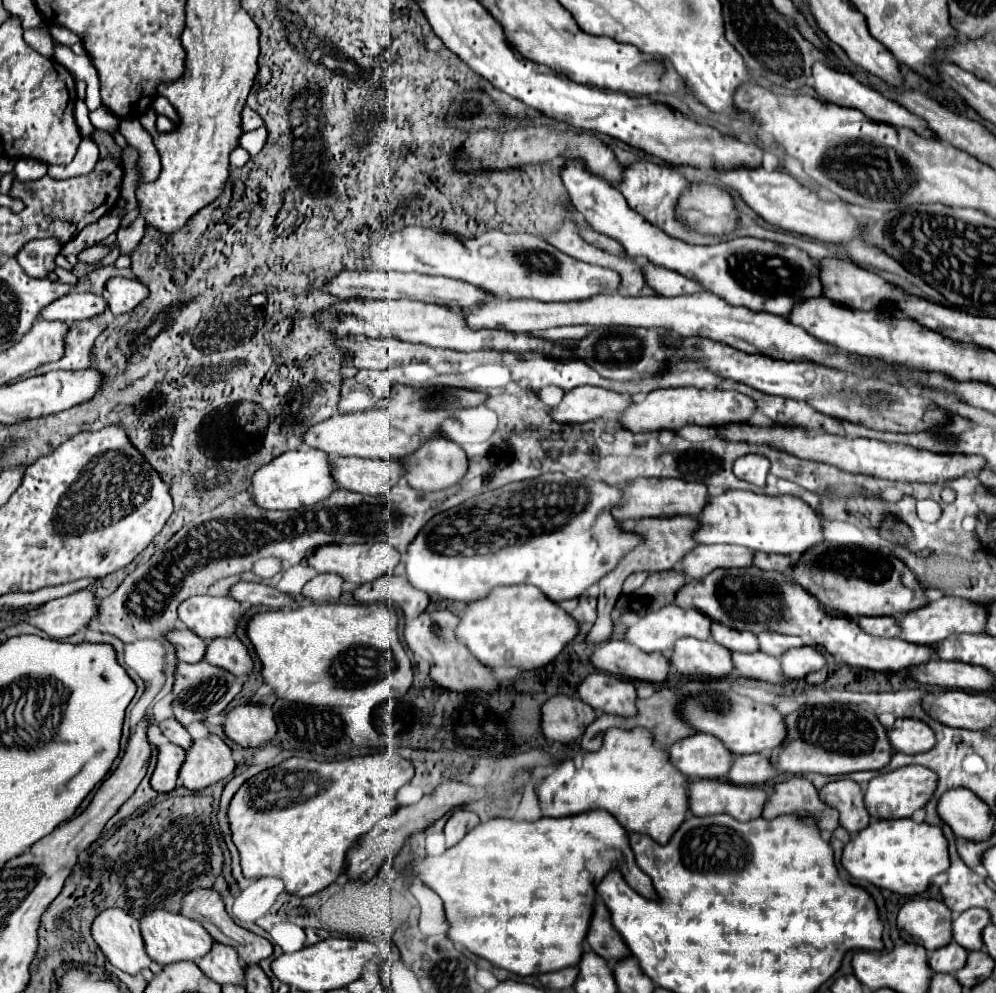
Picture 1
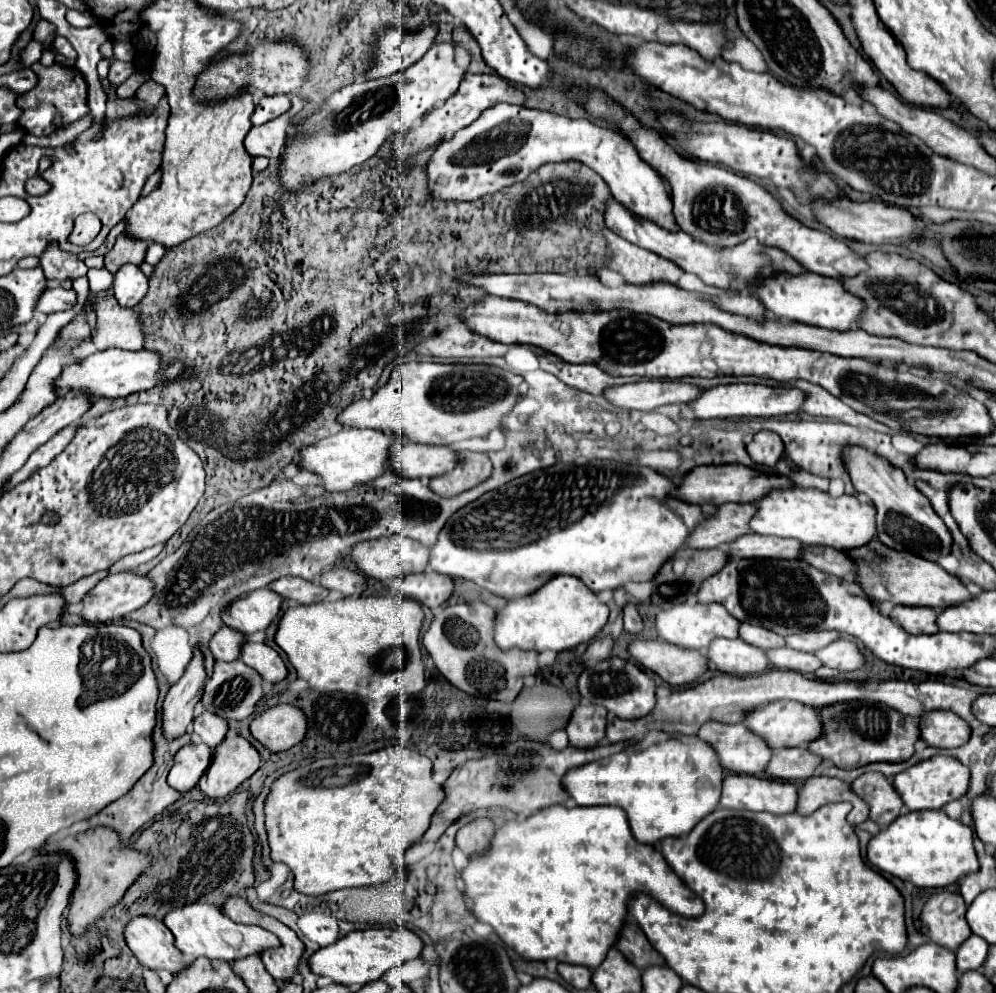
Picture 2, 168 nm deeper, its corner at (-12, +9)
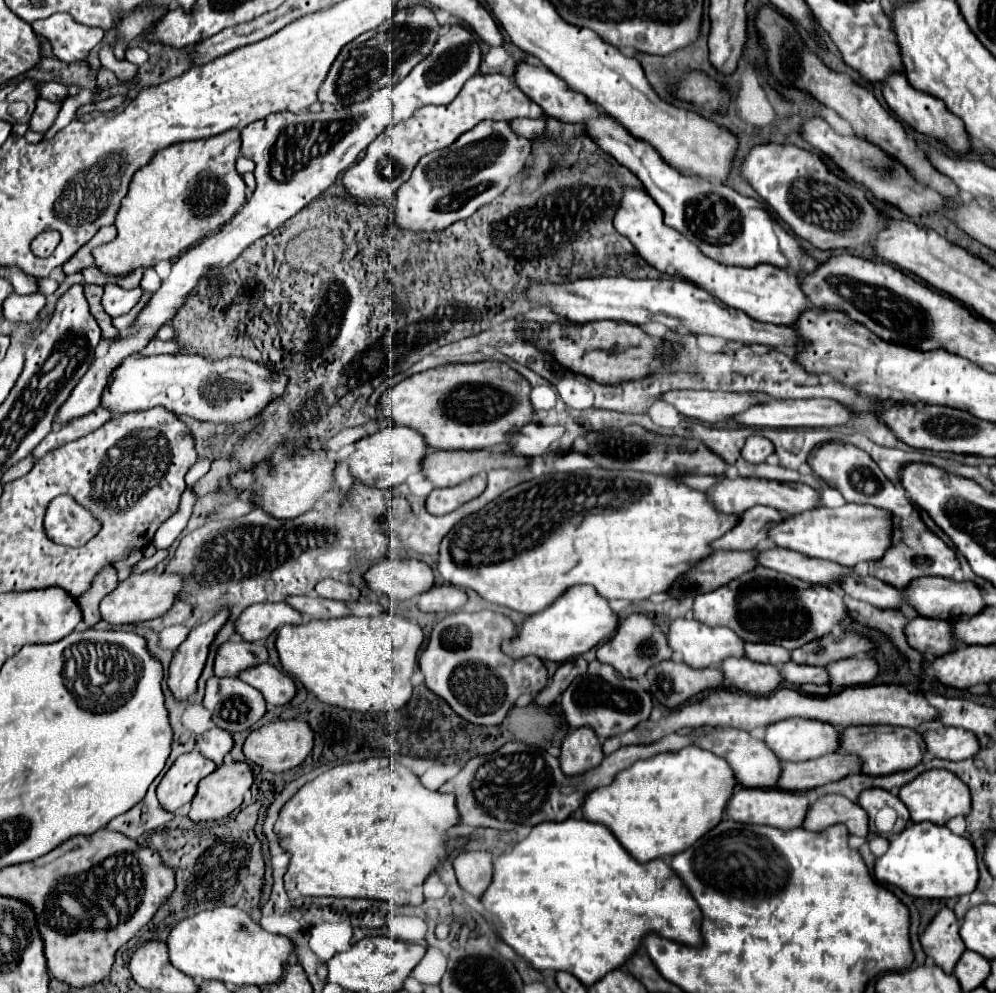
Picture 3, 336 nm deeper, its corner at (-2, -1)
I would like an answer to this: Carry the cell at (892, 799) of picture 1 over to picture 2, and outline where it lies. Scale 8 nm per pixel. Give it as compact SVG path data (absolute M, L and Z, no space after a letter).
M944 755L926 759L894 777L894 787L910 811L942 809L946 803L964 797L968 793L968 785L970 785L970 769L962 765L956 757L944 757Z

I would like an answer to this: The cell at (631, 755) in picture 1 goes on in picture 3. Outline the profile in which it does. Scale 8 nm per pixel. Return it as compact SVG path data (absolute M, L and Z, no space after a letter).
M688 745L674 753L658 753L650 759L636 761L632 767L620 771L614 781L606 787L596 787L582 801L582 815L586 821L606 825L622 847L638 861L646 863L658 857L676 855L688 849L694 841L698 841L706 831L718 825L724 817L724 807L736 789L736 779L732 769L722 757L716 757L710 751L704 751L696 745Z

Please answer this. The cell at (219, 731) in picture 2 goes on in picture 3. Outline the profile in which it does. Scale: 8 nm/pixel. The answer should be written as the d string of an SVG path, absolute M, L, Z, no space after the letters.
M212 727L210 731L198 735L198 739L196 739L198 753L202 753L206 759L212 759L216 765L222 763L224 755L232 749L232 745L234 745L232 735L218 727Z

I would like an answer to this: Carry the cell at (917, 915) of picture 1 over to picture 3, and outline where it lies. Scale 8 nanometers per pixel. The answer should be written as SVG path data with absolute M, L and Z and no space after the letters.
M944 907L936 913L936 917L930 921L930 925L920 937L924 953L932 957L934 963L942 967L946 973L952 973L956 961L966 949L958 935L958 929L960 925L954 911Z

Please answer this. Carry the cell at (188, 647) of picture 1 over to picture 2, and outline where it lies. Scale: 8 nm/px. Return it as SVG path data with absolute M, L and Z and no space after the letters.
M222 627L210 641L210 651L214 653L214 657L218 661L236 661L240 659L240 649L246 641L246 635L230 629L230 627Z

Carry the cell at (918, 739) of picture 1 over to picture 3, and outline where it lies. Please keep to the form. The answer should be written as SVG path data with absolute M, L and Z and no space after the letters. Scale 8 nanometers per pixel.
M944 727L938 731L926 731L924 743L930 755L948 761L970 759L978 753L978 739L972 731L958 727Z

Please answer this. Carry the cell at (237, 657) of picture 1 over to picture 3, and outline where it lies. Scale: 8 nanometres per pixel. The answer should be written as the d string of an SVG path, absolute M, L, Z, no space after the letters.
M260 663L250 671L242 671L242 675L238 677L248 685L252 685L254 689L258 689L264 695L268 705L284 705L296 693L294 681L270 663Z

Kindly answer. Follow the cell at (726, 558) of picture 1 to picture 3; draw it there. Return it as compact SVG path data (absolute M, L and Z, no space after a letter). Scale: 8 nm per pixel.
M768 547L764 551L758 551L756 561L758 565L774 569L778 573L786 573L790 577L798 577L802 581L822 583L822 585L830 585L852 571L850 567L840 567L838 563L824 559L812 559L798 551L790 551L782 547Z

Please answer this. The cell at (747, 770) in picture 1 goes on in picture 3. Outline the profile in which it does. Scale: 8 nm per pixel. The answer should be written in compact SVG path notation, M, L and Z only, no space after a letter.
M842 751L802 763L782 761L782 773L776 787L784 791L806 791L858 771L860 759L854 755L844 755Z

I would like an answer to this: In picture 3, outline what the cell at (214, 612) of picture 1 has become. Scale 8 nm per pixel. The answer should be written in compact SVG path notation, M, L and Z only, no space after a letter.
M256 603L240 613L234 621L234 629L246 641L262 641L278 625L286 623L298 625L300 613L286 603Z

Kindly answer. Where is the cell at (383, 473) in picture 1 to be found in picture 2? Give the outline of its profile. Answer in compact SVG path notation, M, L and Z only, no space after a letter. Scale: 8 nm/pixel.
M406 443L402 447L392 447L390 467L396 475L414 479L450 473L458 461L458 451L452 447Z

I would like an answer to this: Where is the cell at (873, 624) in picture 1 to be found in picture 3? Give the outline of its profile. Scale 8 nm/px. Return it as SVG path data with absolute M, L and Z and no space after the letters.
M914 617L906 623L904 627L904 635L906 641L910 643L910 647L914 647L916 651L922 651L922 655L942 655L950 649L954 649L954 641L952 641L952 633L950 633L952 623L948 621L938 621L938 619L926 619L926 617Z

